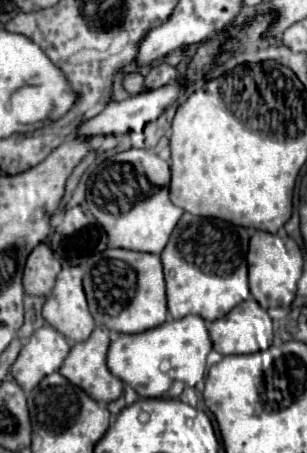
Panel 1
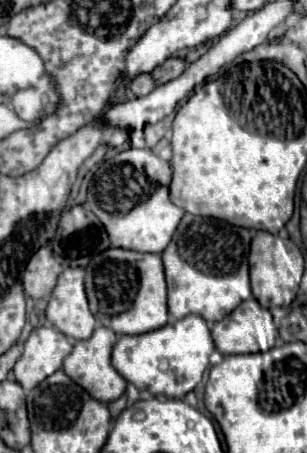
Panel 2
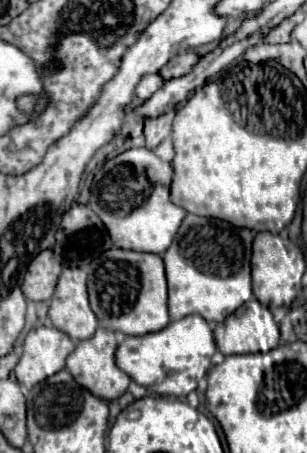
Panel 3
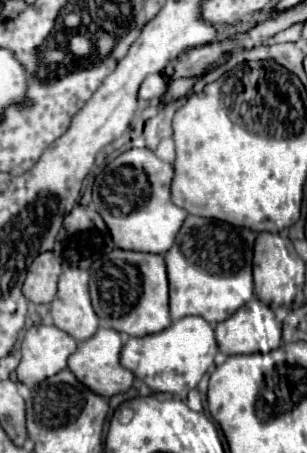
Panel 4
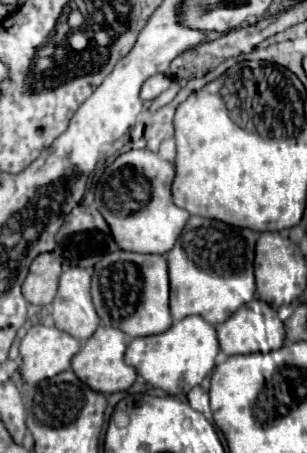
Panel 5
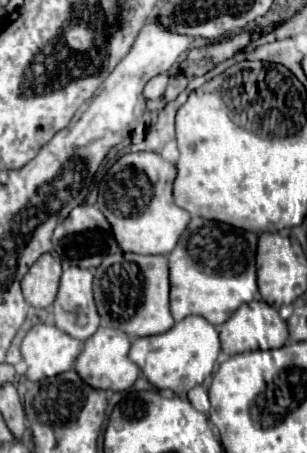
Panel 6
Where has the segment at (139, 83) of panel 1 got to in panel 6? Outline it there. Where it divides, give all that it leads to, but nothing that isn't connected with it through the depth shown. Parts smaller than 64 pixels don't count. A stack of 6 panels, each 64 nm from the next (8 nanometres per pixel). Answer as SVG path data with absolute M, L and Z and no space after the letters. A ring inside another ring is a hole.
M160 74L160 76L154 76L146 88L144 88L144 96L148 100L156 100L156 98L162 98L164 96L164 90L166 90L166 84L168 84L168 74Z

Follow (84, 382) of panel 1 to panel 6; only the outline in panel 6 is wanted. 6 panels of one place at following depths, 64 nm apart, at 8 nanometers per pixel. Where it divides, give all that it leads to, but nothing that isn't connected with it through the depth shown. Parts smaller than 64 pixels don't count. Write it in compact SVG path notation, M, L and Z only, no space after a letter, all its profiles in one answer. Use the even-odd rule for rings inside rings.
M98 328L96 334L84 342L84 350L78 356L74 370L92 388L114 390L114 392L128 390L128 388L132 388L132 384L136 382L136 378L140 374L140 368L128 358L130 346L132 346L132 340L130 340L130 336L124 336L124 332L120 332L116 328Z

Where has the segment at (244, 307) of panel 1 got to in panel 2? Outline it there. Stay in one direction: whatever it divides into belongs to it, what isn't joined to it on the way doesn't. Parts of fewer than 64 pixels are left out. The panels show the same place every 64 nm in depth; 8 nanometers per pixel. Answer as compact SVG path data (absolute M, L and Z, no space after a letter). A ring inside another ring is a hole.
M254 298L244 300L232 314L212 326L214 344L224 356L268 352L276 344L276 336L272 314L260 308Z

